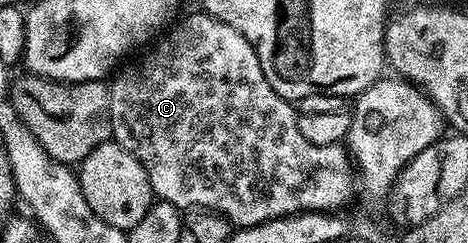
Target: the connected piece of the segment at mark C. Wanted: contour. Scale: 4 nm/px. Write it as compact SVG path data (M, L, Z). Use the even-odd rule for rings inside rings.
M212 16L212 22L216 22L212 24L212 30L216 28L216 30L220 30L220 38L222 38L222 42L224 42L224 48L228 46L228 52L224 50L224 52L153 52L150 47L147 47L145 51L143 51L143 56L139 58L139 60L131 59L126 69L123 70L122 73L119 74L118 77L115 78L114 81L109 81L109 93L110 93L110 130L113 136L113 139L117 141L117 143L121 144L122 147L128 149L131 154L136 157L137 160L144 166L144 170L148 174L148 178L150 179L150 186L155 197L159 199L167 200L170 203L177 205L179 209L188 210L193 206L203 206L209 208L211 210L221 210L222 214L226 217L227 220L230 221L231 225L234 226L245 226L248 224L259 224L264 220L275 220L277 217L285 217L290 215L291 208L294 208L296 204L294 204L294 196L296 196L296 192L300 194L304 188L308 188L308 186L316 186L318 182L320 182L320 178L318 178L318 174L322 172L322 160L340 160L341 155L339 152L322 152L322 146L316 146L312 142L308 142L308 138L304 138L304 134L300 134L300 126L298 125L299 113L296 111L295 105L282 97L279 92L276 90L272 90L272 86L268 82L268 78L264 78L264 70L260 70L260 62L256 58L256 54L254 53L254 47L247 42L243 36L240 35L232 27L230 24L225 24L224 22L220 22L215 16Z

